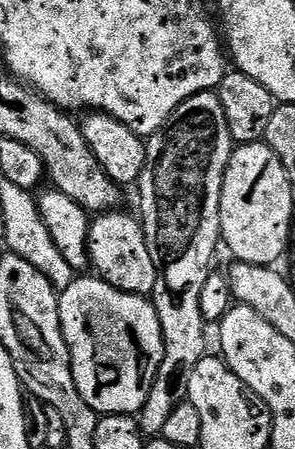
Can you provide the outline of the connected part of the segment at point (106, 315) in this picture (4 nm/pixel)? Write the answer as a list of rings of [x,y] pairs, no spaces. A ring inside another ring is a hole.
[[[75,277],[59,295],[59,316],[71,354],[73,381],[100,417],[138,416],[165,353],[159,307],[151,304],[148,296],[122,291],[104,279],[83,278],[87,277]]]

